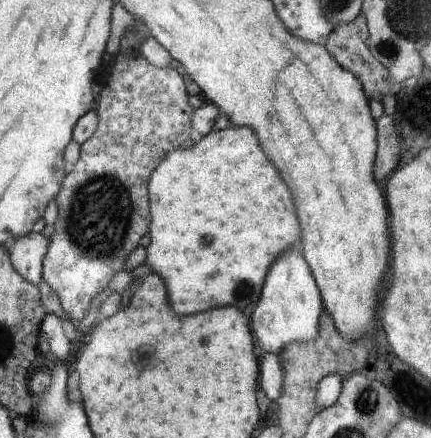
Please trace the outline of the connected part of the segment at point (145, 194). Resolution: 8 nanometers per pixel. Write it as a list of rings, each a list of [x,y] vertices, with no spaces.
[[[116,54],[114,55],[113,71],[109,76],[109,79],[102,87],[100,92],[100,98],[98,101],[97,112],[100,116],[100,125],[95,135],[93,135],[85,144],[80,147],[80,157],[73,167],[69,169],[69,173],[66,176],[66,180],[63,183],[62,189],[56,198],[58,205],[59,215],[55,221],[53,236],[50,240],[50,247],[47,256],[44,258],[44,278],[52,287],[56,290],[58,297],[60,298],[63,310],[71,317],[68,323],[70,332],[76,331],[75,325],[81,323],[88,312],[90,311],[91,303],[94,298],[97,298],[107,286],[109,282],[113,280],[115,274],[123,272],[131,252],[139,246],[139,242],[149,234],[149,226],[151,226],[151,209],[150,209],[150,178],[155,172],[155,169],[167,158],[169,153],[176,150],[189,150],[192,146],[195,146],[195,140],[193,140],[193,128],[192,116],[194,113],[191,104],[189,104],[189,95],[187,94],[187,84],[183,80],[182,70],[172,67],[161,68],[155,66],[147,57],[143,54],[137,56],[137,54]]]

